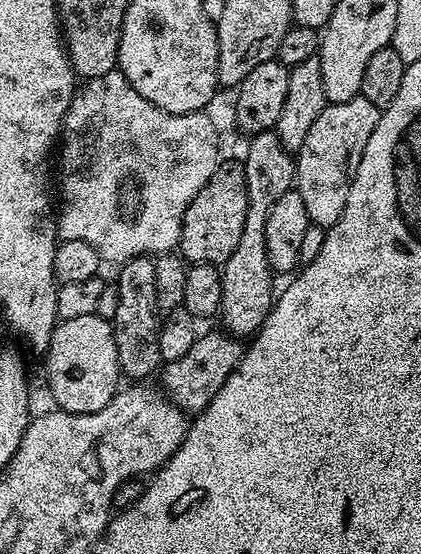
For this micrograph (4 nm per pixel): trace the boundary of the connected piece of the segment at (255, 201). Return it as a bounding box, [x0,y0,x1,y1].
[218,130,296,340]

